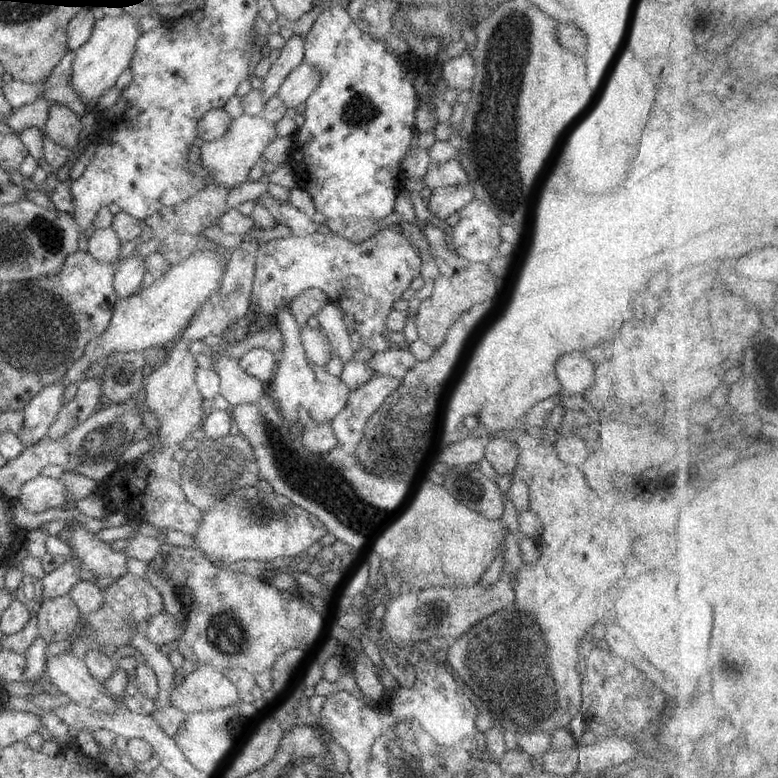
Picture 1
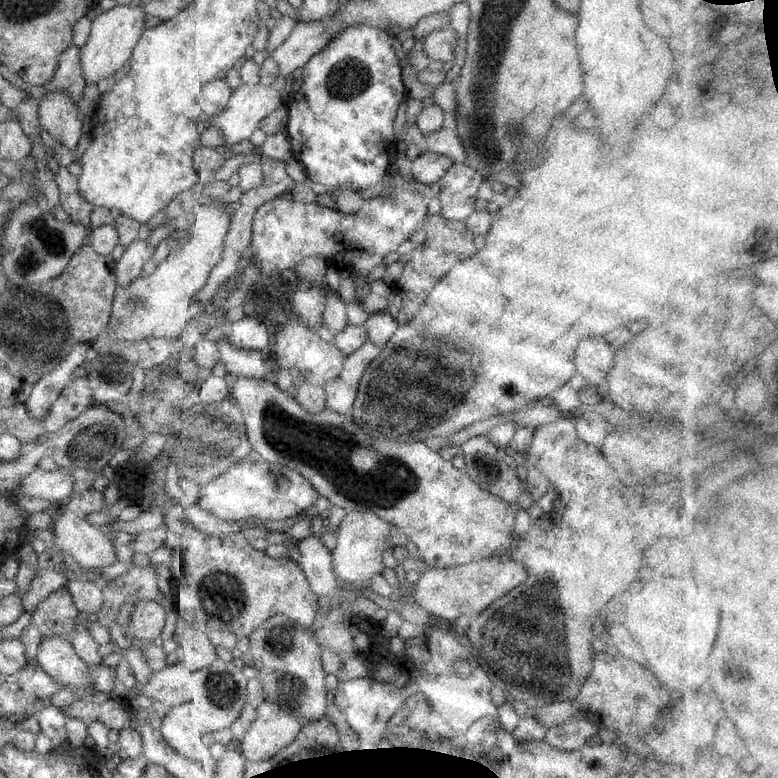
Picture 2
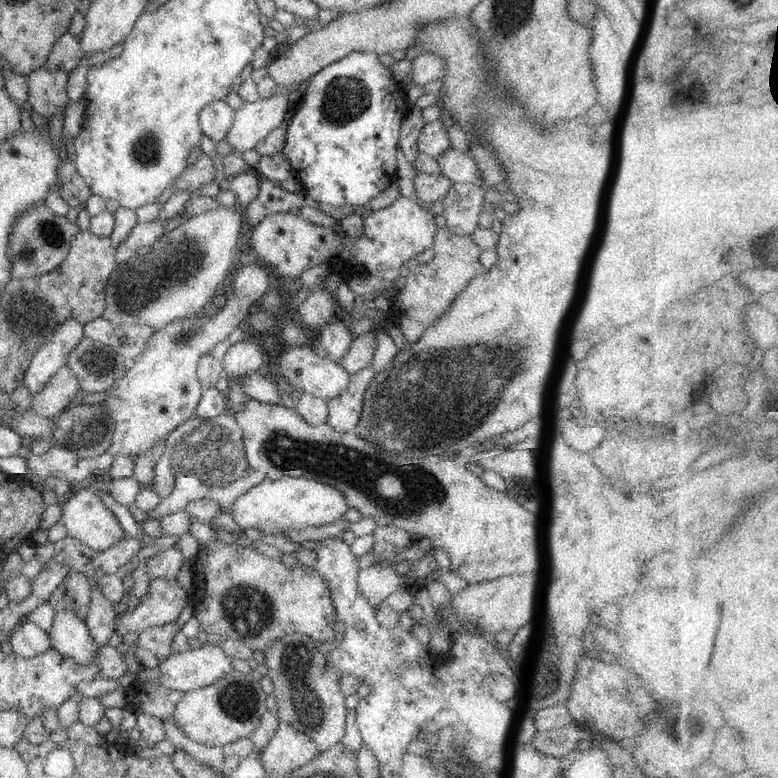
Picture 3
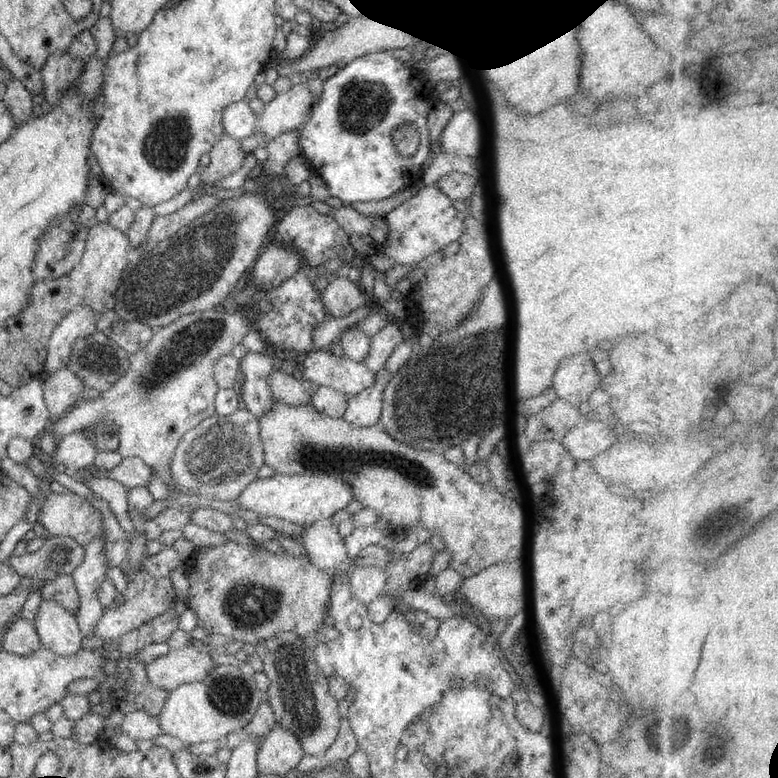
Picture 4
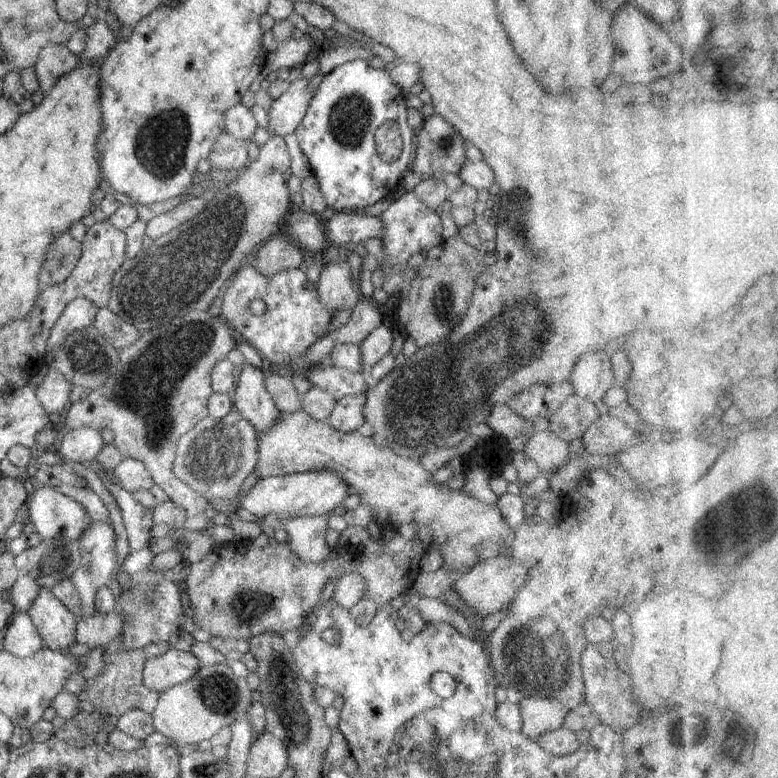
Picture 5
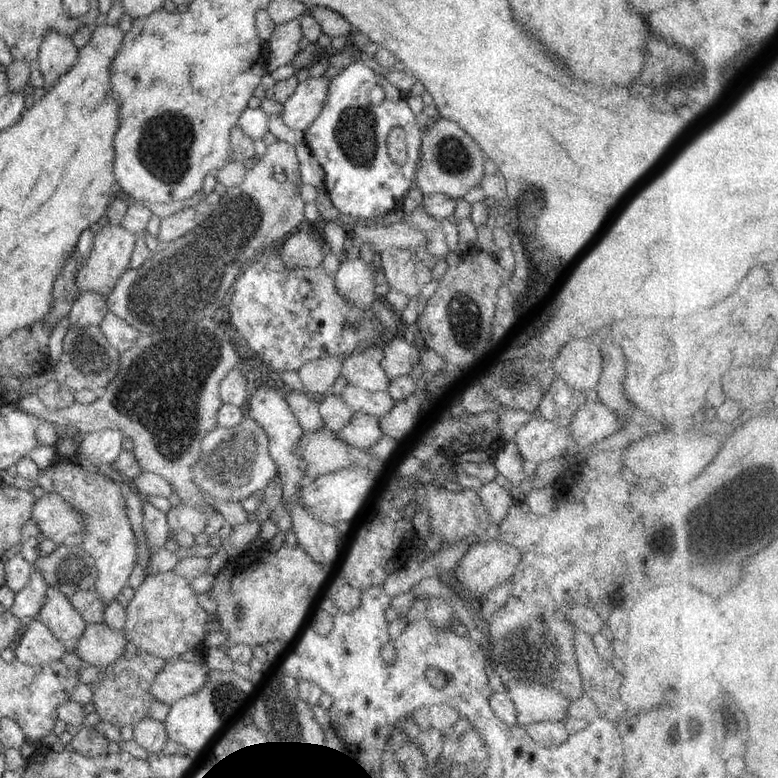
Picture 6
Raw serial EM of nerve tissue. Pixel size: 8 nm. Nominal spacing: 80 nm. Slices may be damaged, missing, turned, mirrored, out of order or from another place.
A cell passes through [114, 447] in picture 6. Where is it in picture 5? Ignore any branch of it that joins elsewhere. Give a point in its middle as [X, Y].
[81, 445]

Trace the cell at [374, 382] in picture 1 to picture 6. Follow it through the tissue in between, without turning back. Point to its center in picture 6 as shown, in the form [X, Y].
[364, 431]

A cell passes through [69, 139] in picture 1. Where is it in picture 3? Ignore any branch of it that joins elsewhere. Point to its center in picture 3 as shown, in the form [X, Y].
[47, 90]

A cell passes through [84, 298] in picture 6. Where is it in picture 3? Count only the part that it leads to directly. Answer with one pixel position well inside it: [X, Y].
[53, 355]

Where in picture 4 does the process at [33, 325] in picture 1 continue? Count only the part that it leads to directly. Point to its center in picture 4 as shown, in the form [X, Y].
[16, 352]

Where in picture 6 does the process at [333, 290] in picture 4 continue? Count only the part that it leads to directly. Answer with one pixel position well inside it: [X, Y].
[355, 282]

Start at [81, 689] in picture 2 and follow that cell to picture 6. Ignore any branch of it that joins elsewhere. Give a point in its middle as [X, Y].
[58, 616]

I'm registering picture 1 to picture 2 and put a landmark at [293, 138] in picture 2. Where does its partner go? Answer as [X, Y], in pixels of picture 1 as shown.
[302, 171]

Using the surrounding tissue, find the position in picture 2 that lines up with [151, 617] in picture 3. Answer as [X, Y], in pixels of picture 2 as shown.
[136, 631]

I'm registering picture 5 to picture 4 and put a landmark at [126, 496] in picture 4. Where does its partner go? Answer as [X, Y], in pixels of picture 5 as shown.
[122, 497]

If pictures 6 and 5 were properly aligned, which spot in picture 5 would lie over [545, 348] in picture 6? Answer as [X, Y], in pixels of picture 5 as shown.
[561, 360]

